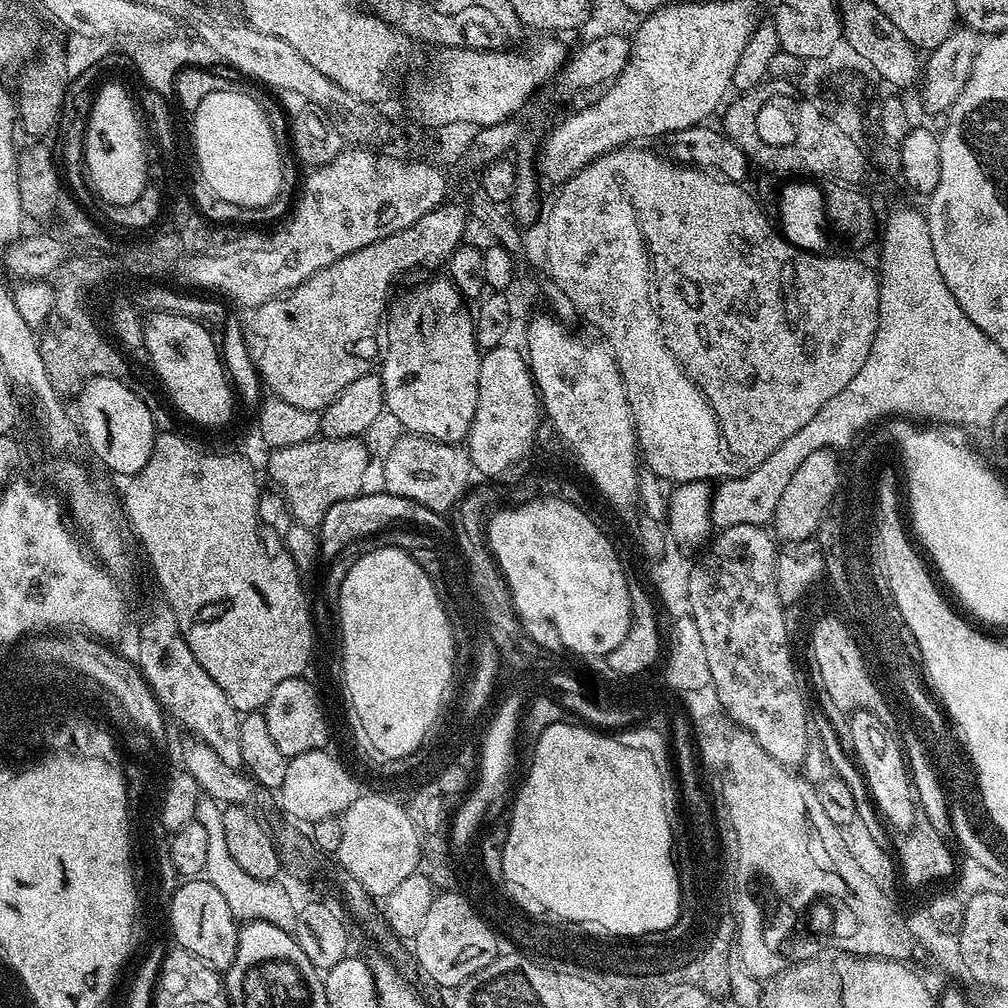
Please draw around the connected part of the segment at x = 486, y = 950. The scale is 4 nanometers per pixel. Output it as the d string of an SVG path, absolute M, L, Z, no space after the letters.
M433 895L430 911L422 921L422 930L418 930L414 938L416 960L421 970L447 990L455 990L459 984L466 982L466 978L490 966L492 952L496 952L487 919L483 915L480 917L476 911L477 905L464 903L456 896Z

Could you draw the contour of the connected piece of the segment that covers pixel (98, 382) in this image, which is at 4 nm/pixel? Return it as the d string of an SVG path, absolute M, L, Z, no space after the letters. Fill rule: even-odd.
M94 377L84 383L84 389L78 395L80 402L80 416L78 412L78 427L82 433L83 443L89 448L106 467L112 472L117 472L121 478L138 474L142 466L146 466L146 458L150 458L150 450L154 446L158 435L158 427L152 421L152 412L148 404L122 380L108 377Z

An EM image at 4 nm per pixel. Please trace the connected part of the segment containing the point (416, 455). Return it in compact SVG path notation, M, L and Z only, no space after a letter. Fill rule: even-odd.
M404 438L400 440L388 452L388 461L384 464L384 484L383 491L394 495L400 495L402 498L412 499L420 503L429 510L439 514L448 514L452 508L455 509L460 503L461 496L468 491L470 481L468 479L474 476L472 460L463 447L455 444L443 444L437 440L426 440L423 438Z

